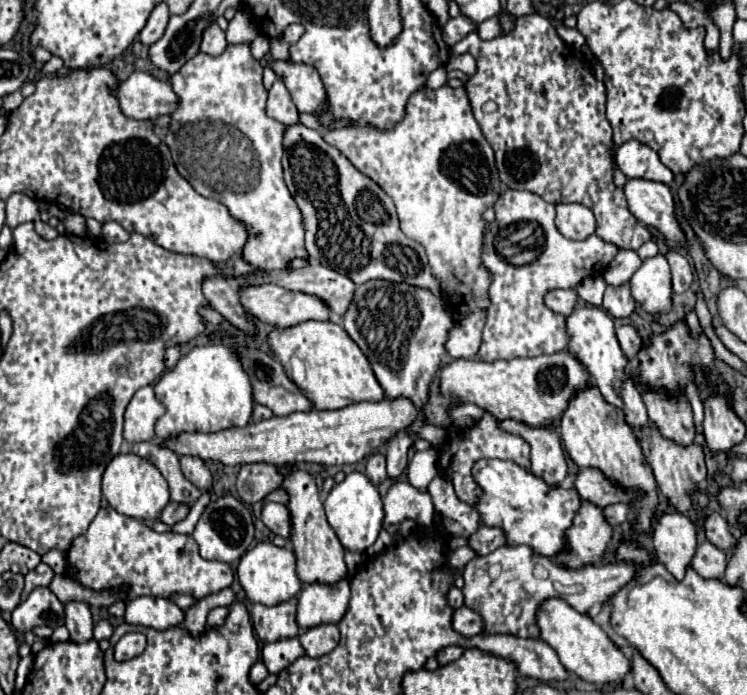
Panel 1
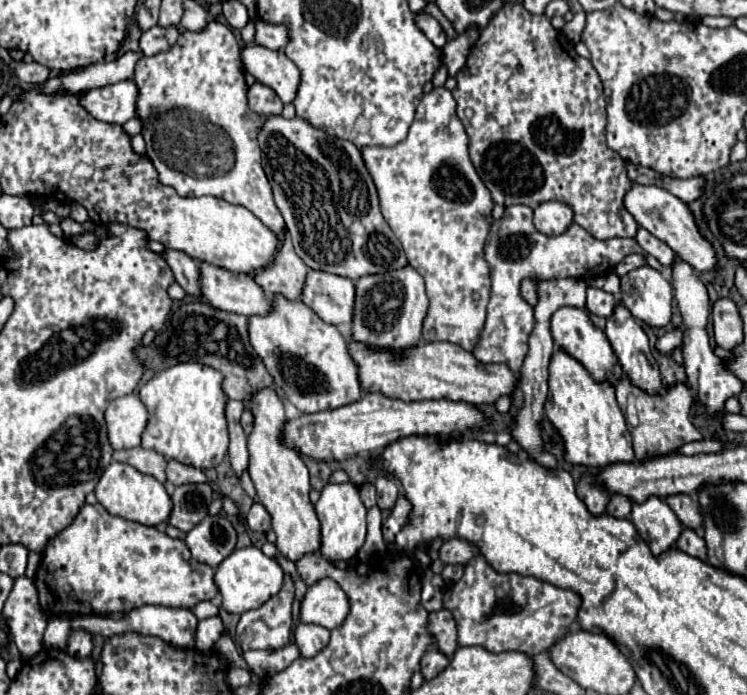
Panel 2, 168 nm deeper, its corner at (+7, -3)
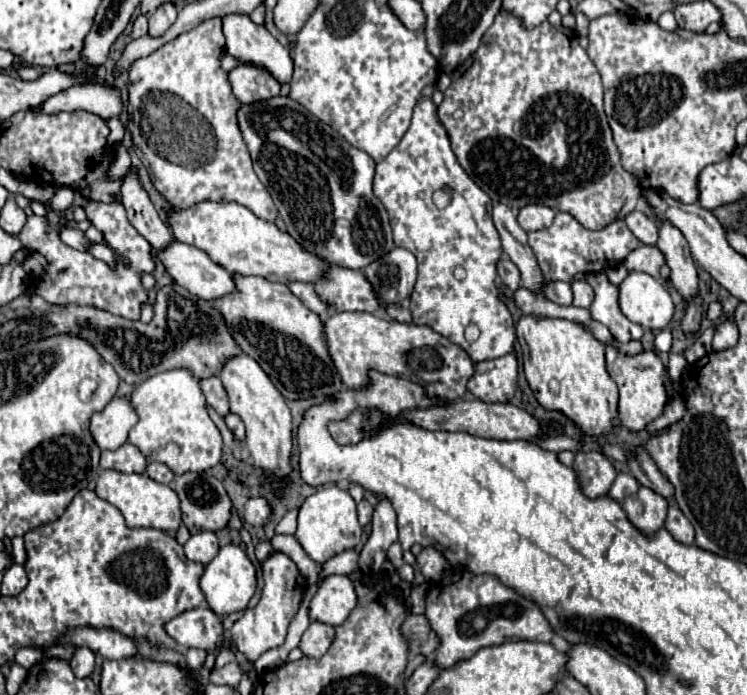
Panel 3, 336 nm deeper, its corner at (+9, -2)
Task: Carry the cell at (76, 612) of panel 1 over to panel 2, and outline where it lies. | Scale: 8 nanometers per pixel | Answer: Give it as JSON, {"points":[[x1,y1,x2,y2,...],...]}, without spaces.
{"points":[[83,629,71,631,69,641,67,641,67,653,69,655,89,657,91,655,91,649,93,649,93,643,91,643,91,635,87,631,83,631]]}

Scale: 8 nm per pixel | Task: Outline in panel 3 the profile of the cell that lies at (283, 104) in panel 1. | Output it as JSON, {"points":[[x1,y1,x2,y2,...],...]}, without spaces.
{"points":[[239,62,229,72,229,84,233,88,235,98,243,104,251,104,257,100,269,100,279,94,279,82,271,74,267,74,267,70,255,64]]}

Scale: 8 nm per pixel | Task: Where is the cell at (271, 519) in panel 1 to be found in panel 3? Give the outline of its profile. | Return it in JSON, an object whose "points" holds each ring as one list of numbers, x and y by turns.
{"points":[[249,498,245,502,245,522,251,526,265,526,271,518,271,506,265,498]]}

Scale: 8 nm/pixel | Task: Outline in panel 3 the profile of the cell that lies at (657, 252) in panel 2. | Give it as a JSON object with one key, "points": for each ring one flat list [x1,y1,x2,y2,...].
{"points":[[633,210,631,214,627,214,625,224,643,244,655,244,657,242,657,234,659,234,657,222,651,220,647,214,643,214,639,210]]}

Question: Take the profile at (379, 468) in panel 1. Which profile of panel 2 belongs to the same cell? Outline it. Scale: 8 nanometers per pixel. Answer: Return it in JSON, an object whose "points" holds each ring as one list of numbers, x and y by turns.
{"points":[[371,481,363,483,359,487,359,493,361,493,361,499,363,499,363,503,365,503,367,509,371,509,371,507,377,505,377,491,375,491,375,485]]}

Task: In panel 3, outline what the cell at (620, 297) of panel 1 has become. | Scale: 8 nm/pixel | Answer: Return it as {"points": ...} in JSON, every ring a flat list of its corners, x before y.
{"points":[[573,280,571,290,573,290,573,306,589,308,593,300,593,288,585,280]]}

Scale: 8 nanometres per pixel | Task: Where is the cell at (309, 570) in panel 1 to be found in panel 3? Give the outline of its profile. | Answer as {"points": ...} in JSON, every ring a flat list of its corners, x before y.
{"points":[[239,352,237,356,231,356,225,360,219,378,227,390,231,412,241,416,247,428,245,448,251,452,255,466,265,472,271,470,275,476,287,476,289,474,289,456,293,450,293,438,291,438,291,412,285,404,285,398,279,394,275,384,269,380,265,370,247,354]]}

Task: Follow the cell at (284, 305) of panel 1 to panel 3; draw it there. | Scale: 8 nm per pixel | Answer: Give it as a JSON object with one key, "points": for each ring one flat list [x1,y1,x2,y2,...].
{"points":[[173,238,163,250,157,250,155,256,165,266,165,270,175,280,175,284,187,288,191,294,195,294,195,296,199,296,203,300,221,298,221,296,225,296,225,294,229,294,229,292,235,290,235,282,233,282,231,274,223,266,215,264,203,250,199,250,195,246,183,244,183,242,179,242,179,240]]}

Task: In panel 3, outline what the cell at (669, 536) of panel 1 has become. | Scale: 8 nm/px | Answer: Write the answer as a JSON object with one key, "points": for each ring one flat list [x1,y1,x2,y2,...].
{"points":[[641,486,635,494,631,494,631,498,625,498,621,506,633,526,637,526,643,534,651,534,663,526,669,502,651,488]]}

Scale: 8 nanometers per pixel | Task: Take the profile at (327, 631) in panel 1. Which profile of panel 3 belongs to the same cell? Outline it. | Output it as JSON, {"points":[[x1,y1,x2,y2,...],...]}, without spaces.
{"points":[[311,622,311,626,305,630,305,634,301,638,299,648,309,658,321,658,329,650,333,638,335,638,333,626,327,626,323,622]]}

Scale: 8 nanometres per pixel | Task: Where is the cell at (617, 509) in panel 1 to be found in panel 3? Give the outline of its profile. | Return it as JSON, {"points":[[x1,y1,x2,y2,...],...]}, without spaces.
{"points":[[619,472,617,478,615,478,615,482,613,482,613,486,611,486,611,490,609,490,609,496,613,500,617,500,617,502,623,502,625,496,635,494,637,490,639,490,637,480,629,472]]}

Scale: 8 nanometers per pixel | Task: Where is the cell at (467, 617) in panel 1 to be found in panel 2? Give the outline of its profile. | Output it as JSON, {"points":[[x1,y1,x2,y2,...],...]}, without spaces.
{"points":[[449,609,429,613,429,633,435,635,439,651,443,651,447,657,453,657,459,645,457,645,457,623]]}

